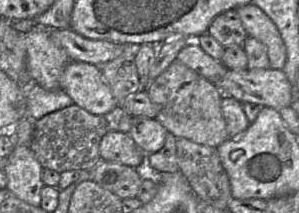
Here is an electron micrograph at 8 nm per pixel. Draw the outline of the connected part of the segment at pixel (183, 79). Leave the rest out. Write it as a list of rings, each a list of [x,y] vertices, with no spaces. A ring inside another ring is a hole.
[[[177,59],[145,88],[157,106],[156,120],[175,137],[217,148],[229,139],[221,110],[222,92],[206,78]]]

